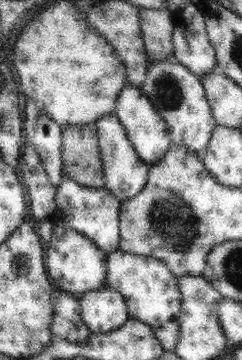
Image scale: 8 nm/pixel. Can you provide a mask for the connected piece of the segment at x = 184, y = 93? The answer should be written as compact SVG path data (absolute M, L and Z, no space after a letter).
M168 59L161 64L151 64L142 83L143 86L140 88L142 93L155 110L158 110L163 120L167 121L171 129L172 142L200 155L207 146L216 125L200 77L181 63Z

